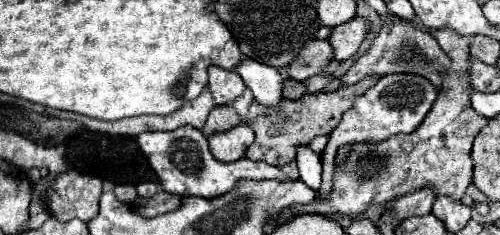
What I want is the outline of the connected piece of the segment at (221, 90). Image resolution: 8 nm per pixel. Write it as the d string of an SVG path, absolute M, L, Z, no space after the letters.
M220 66L208 68L208 90L212 92L214 102L220 104L232 104L234 98L238 98L244 92L244 82L234 70L224 70Z

